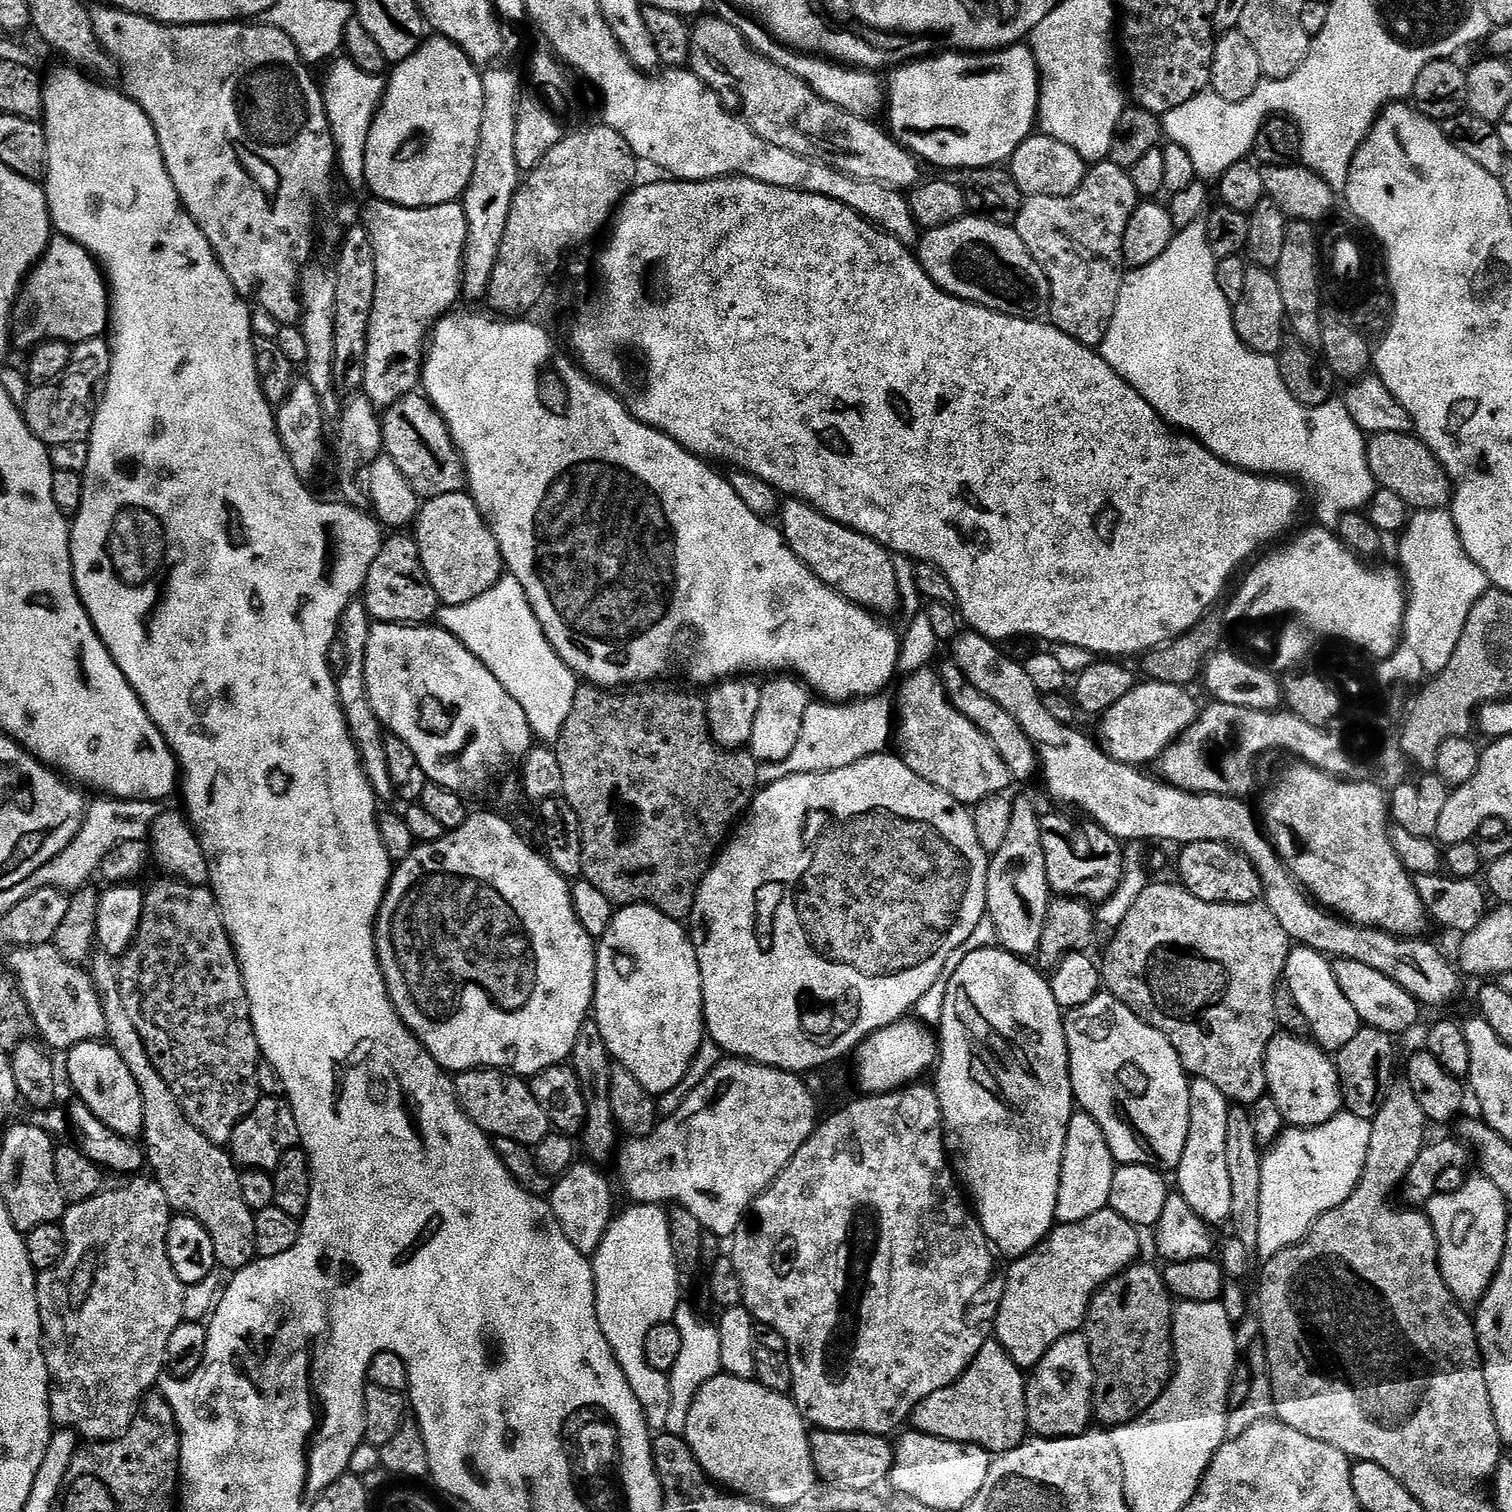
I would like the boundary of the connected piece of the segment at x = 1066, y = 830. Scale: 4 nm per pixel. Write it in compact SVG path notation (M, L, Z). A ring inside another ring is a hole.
M1041 815L1040 837L1048 886L1057 897L1103 902L1115 894L1124 878L1124 848L1106 829L1091 822L1083 823L1075 824L1064 816Z

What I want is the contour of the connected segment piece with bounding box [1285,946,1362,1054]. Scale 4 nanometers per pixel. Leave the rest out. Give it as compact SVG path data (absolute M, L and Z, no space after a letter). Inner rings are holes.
M1303 946L1293 947L1286 961L1286 991L1292 995L1298 1011L1304 1015L1308 1023L1311 1039L1319 1044L1325 1052L1335 1054L1362 1026L1358 1018L1358 1010L1354 1010L1352 1003L1342 994L1342 986L1338 986L1336 969L1333 961L1322 952Z

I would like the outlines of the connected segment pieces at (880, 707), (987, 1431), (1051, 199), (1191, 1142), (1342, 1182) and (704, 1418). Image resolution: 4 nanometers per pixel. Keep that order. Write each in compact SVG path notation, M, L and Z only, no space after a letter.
M877 694L851 702L809 703L794 750L790 750L790 756L777 764L760 764L758 785L772 784L794 774L838 770L885 751L894 736L894 704L886 697L887 695Z
M994 1338L985 1339L983 1346L972 1360L972 1365L955 1382L930 1394L930 1398L918 1402L918 1406L910 1417L911 1427L915 1431L925 1432L928 1436L937 1436L939 1440L953 1440L959 1444L977 1444L990 1454L1008 1452L1025 1443L1024 1432L1029 1431L1024 1401L1025 1387L1025 1373L1009 1358L1004 1347Z
M1096 162L1084 175L1082 186L1069 196L1028 196L1020 205L1020 213L1014 225L1026 250L1036 259L1050 286L1051 323L1061 328L1067 336L1090 349L1099 349L1110 330L1114 318L1114 306L1122 283L1122 238L1126 226L1134 214L1138 197L1129 169L1119 168L1111 162Z
M1193 1079L1190 1083L1190 1122L1180 1164L1174 1170L1175 1187L1190 1202L1190 1210L1209 1226L1224 1224L1230 1212L1230 1179L1226 1170L1226 1124L1230 1101L1214 1082Z
M1341 1111L1339 1116L1330 1118L1324 1124L1313 1128L1289 1127L1276 1137L1272 1148L1263 1153L1261 1159L1261 1192L1258 1198L1258 1240L1256 1248L1261 1257L1278 1254L1291 1244L1297 1244L1307 1236L1312 1224L1323 1212L1334 1210L1356 1189L1366 1162L1366 1150L1370 1142L1369 1121L1354 1114Z
M727 1374L710 1378L693 1398L683 1437L696 1455L696 1461L717 1485L747 1496L750 1500L768 1504L773 1510L787 1510L794 1506L794 1502L798 1502L798 1498L803 1498L805 1494L810 1494L810 1490L818 1482L812 1461L810 1428L796 1409L796 1403L791 1395L770 1390L755 1378L743 1380Z

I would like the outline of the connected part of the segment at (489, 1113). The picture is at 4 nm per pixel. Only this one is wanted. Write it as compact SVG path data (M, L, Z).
M494 1068L462 1072L455 1077L454 1091L464 1113L489 1137L510 1138L519 1144L535 1146L549 1134L546 1110L538 1106L538 1098L534 1098L531 1087L521 1077Z

